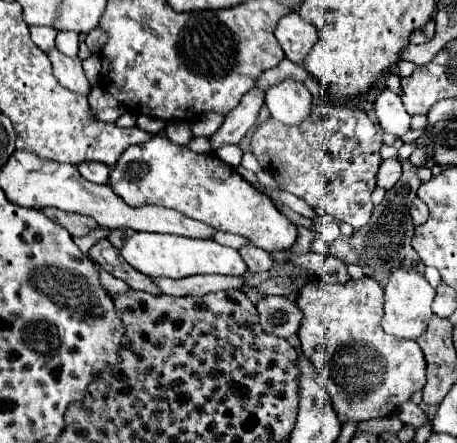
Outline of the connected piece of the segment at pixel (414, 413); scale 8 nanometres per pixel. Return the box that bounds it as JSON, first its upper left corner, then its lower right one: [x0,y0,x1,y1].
[398,401,430,427]

